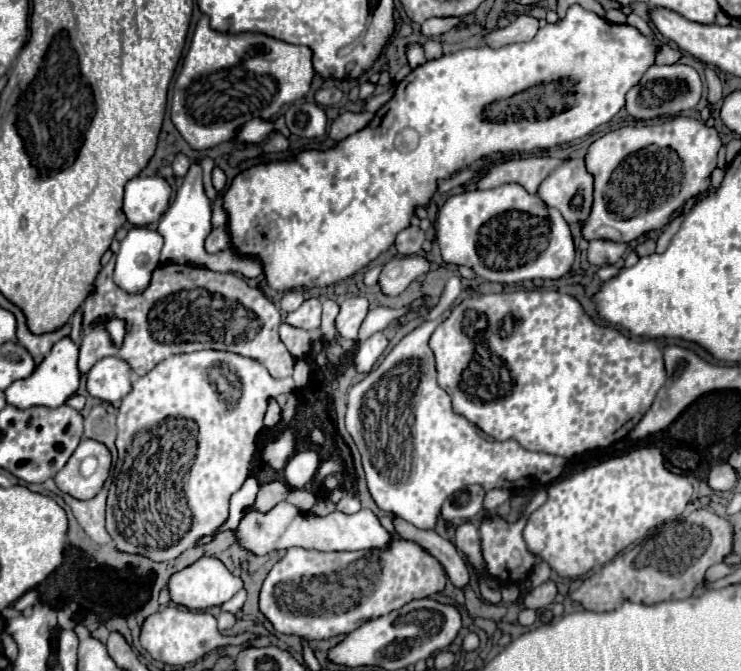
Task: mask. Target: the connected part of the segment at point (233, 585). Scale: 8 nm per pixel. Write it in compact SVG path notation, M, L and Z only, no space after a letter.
M200 557L198 561L194 561L192 565L184 567L182 571L174 573L168 583L166 583L168 591L170 591L170 601L176 605L184 605L190 611L196 609L208 609L214 605L222 605L224 601L232 599L240 589L242 589L242 579L234 577L220 559L216 557Z

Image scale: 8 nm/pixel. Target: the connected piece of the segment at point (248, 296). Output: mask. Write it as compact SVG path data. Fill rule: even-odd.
M114 257L102 267L98 279L96 279L96 291L90 295L82 305L82 341L80 341L80 357L78 357L78 369L82 375L90 371L90 367L108 355L126 359L136 375L146 375L154 365L160 361L178 355L178 353L192 353L200 349L218 349L218 351L232 351L250 359L260 361L272 377L290 377L294 373L296 359L290 355L290 351L284 347L278 327L280 327L280 311L276 305L264 297L264 293L256 287L250 287L244 283L244 279L232 275L232 273L214 273L204 267L194 265L178 265L178 263L166 263L160 265L146 291L142 293L126 293L114 283ZM114 315L114 319L122 319L126 323L126 339L122 347L114 347L110 343L110 335L106 335L106 327L94 327L96 319Z

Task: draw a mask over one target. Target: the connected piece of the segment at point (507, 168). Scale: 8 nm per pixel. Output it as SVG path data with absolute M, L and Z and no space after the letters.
M524 157L504 161L488 171L486 177L478 181L478 189L492 189L504 183L520 183L528 193L536 193L540 183L558 167L560 159L554 157Z

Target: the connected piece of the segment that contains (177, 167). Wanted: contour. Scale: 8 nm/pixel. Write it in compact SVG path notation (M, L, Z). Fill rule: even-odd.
M176 153L174 163L172 163L174 175L176 175L176 177L184 177L186 171L188 171L188 167L190 167L190 159L188 159L184 153Z

